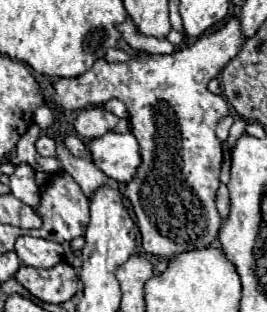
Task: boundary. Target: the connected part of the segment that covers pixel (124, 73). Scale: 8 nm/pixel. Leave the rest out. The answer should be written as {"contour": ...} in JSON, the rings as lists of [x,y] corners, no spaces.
{"contour":[[[230,19],[222,29],[200,37],[194,45],[176,53],[140,57],[128,63],[98,59],[84,75],[54,83],[54,99],[70,111],[102,105],[114,97],[126,103],[132,133],[140,143],[142,165],[124,193],[138,217],[142,247],[150,255],[172,259],[184,251],[210,247],[220,231],[222,219],[214,199],[220,185],[222,147],[214,129],[228,115],[228,103],[224,97],[210,93],[208,83],[236,57],[242,43],[240,23]]]}

